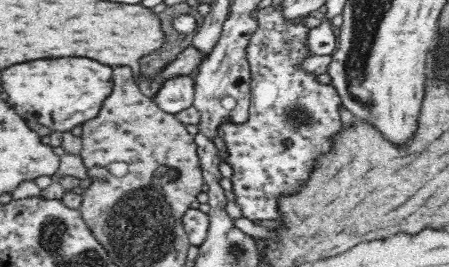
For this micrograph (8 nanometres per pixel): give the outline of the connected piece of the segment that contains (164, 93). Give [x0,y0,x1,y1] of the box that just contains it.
[153,75,195,115]

